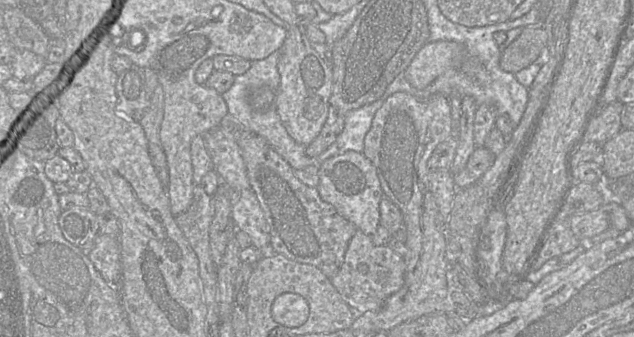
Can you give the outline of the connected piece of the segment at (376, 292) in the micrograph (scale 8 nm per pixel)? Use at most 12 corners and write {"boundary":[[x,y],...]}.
{"boundary":[[357,229],[330,281],[356,314],[402,288],[405,260]]}

